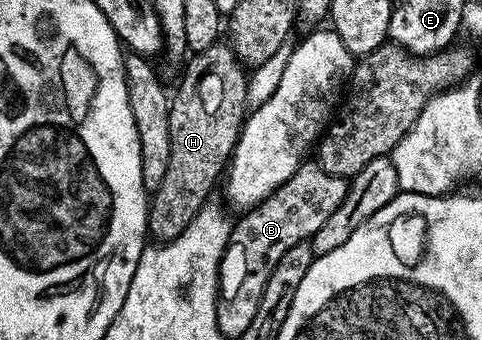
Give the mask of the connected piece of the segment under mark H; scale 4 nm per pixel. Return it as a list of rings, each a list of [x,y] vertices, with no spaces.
[[[218,41],[210,48],[195,51],[187,62],[180,87],[170,98],[170,165],[162,184],[151,191],[148,204],[148,232],[156,240],[181,236],[211,199],[208,197],[216,181],[221,181],[232,160],[240,129],[250,110],[246,67],[231,45]]]

